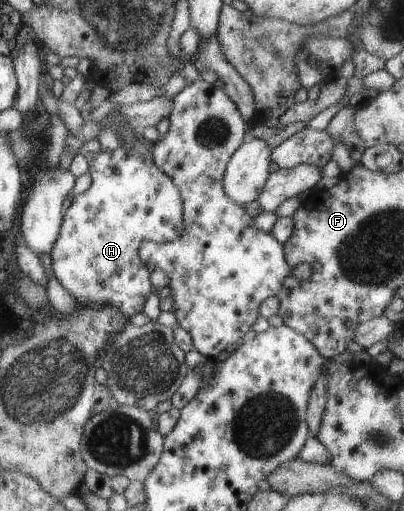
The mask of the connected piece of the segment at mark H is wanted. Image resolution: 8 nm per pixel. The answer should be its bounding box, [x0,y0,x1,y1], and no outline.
[51,144,184,323]

